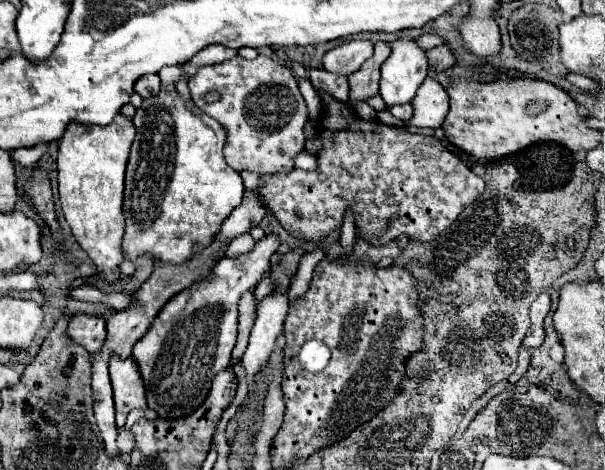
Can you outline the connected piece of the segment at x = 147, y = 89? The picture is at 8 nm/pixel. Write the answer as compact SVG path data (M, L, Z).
M157 74L141 76L141 80L137 80L137 84L135 84L135 92L137 92L141 98L157 96L159 90L161 90L161 80L159 80Z

